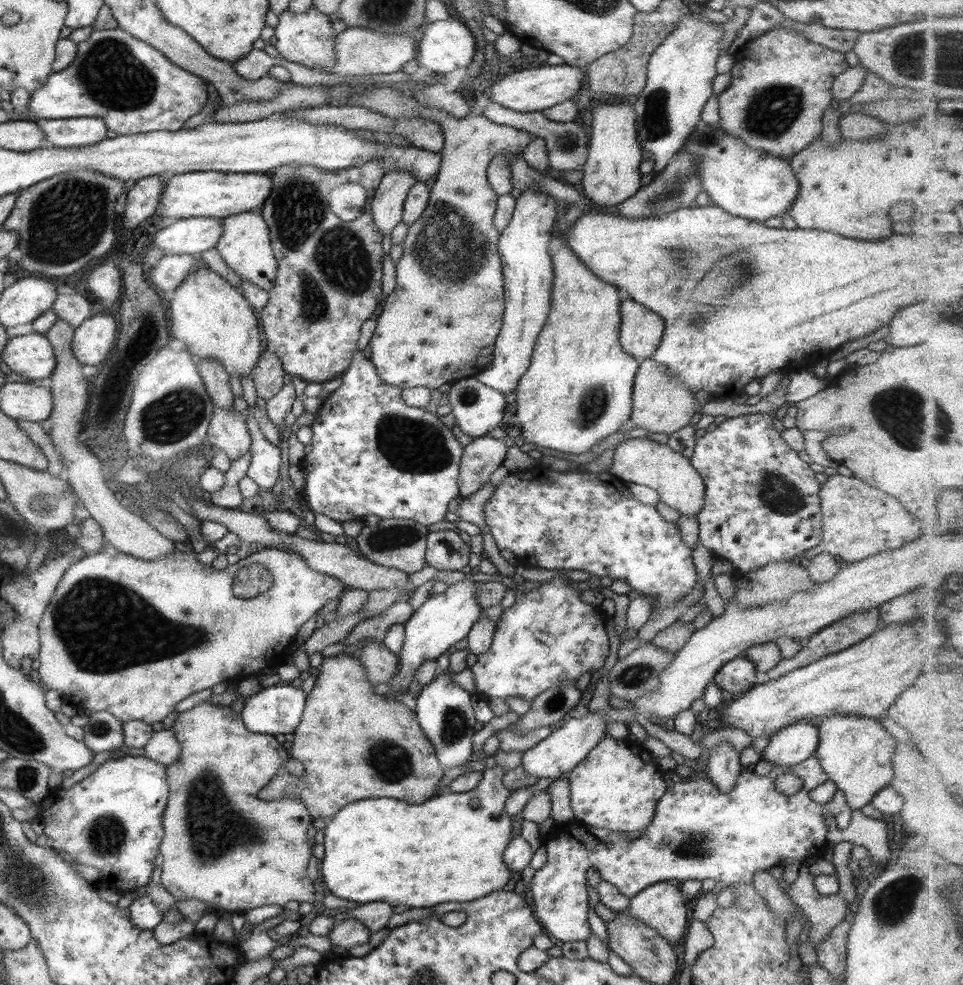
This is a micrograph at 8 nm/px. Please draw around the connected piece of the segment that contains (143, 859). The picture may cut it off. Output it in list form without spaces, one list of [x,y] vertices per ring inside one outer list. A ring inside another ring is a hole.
[[[144,755],[113,757],[83,780],[68,789],[57,788],[49,797],[55,800],[55,808],[51,812],[49,808],[38,816],[48,837],[46,846],[70,856],[78,864],[100,869],[102,878],[110,880],[111,886],[120,892],[134,892],[151,882],[154,860],[158,856],[165,833],[162,821],[169,799],[167,765]]]

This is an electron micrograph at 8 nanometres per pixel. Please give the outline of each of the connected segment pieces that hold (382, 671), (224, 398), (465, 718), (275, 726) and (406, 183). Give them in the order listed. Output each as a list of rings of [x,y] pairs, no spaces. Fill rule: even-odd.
[[[372,639],[365,641],[361,653],[356,657],[367,670],[368,678],[376,684],[387,684],[399,673],[399,656],[391,652],[383,643]]]
[[[199,360],[197,369],[215,406],[231,409],[234,395],[230,389],[229,374],[225,366],[218,360]]]
[[[447,670],[435,676],[416,700],[416,717],[424,734],[429,738],[438,760],[444,768],[460,766],[467,762],[472,752],[472,735],[475,733],[476,716],[471,694],[453,681],[454,672]]]
[[[292,685],[263,687],[239,707],[244,726],[253,733],[272,735],[293,733],[300,724],[304,713],[307,694]]]
[[[408,169],[389,170],[382,177],[373,198],[372,213],[368,215],[382,234],[390,234],[401,222],[409,190],[417,181]]]

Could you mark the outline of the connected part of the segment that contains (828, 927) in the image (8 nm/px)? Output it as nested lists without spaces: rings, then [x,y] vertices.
[[[801,864],[799,869],[798,878],[791,884],[788,896],[797,905],[800,905],[804,912],[809,916],[808,928],[804,939],[813,943],[813,947],[816,948],[817,944],[836,926],[844,921],[847,913],[850,913],[848,904],[842,896],[842,893],[838,891],[835,895],[822,896],[814,886],[812,875],[809,873],[809,865]]]

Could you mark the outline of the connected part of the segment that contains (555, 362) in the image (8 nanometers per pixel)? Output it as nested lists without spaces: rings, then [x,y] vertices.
[[[564,244],[552,254],[555,279],[549,317],[539,332],[531,364],[520,377],[513,411],[521,426],[521,436],[530,444],[584,454],[610,434],[629,425],[633,411],[632,397],[639,360],[623,351],[619,341],[620,303],[624,295],[611,284],[600,280]]]

